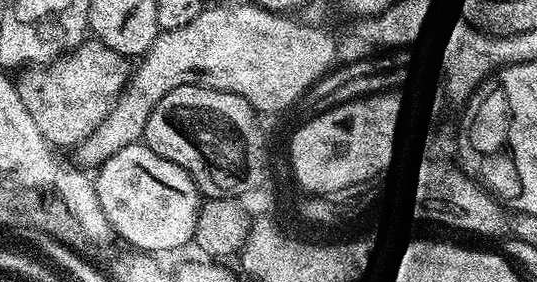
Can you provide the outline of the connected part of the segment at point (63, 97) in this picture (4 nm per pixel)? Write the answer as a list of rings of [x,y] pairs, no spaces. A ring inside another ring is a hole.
[[[84,41],[51,62],[24,70],[17,88],[25,113],[33,117],[38,133],[52,148],[82,144],[107,115],[129,77],[129,63],[98,41]]]

